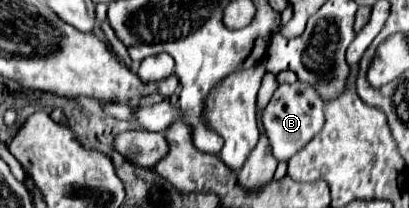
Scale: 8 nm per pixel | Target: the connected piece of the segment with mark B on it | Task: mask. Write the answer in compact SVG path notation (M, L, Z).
M295 81L295 83L285 83L279 85L275 95L271 97L269 105L263 109L263 127L267 131L273 155L279 161L291 159L299 149L303 149L323 127L323 99L313 89L313 85L305 85L305 81Z

